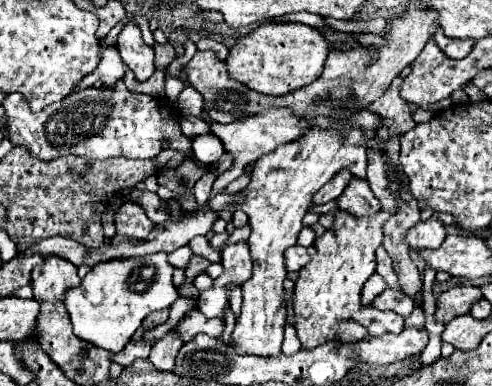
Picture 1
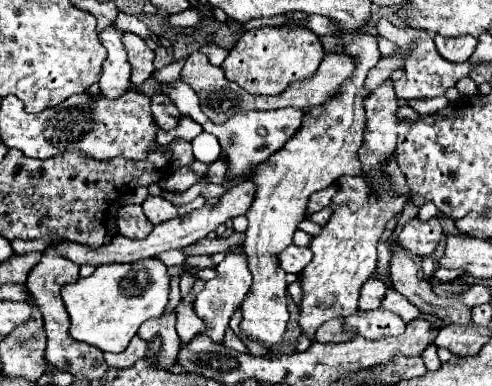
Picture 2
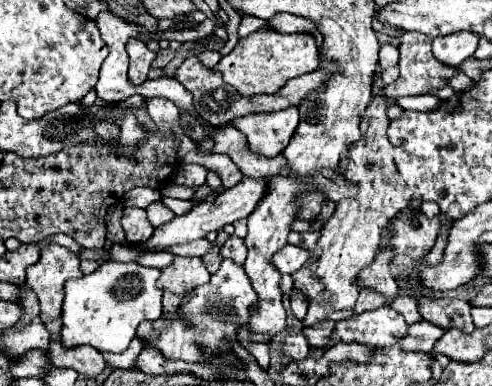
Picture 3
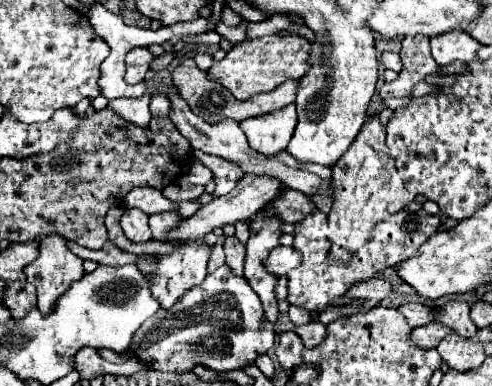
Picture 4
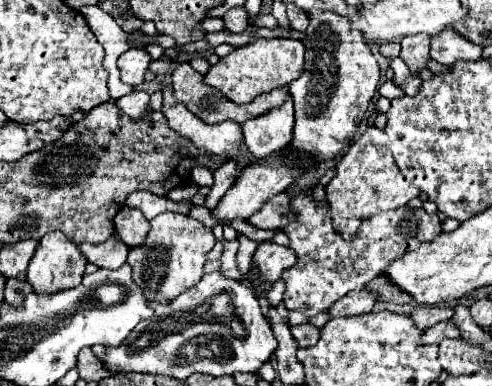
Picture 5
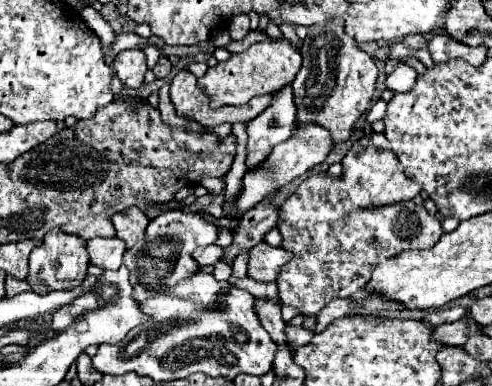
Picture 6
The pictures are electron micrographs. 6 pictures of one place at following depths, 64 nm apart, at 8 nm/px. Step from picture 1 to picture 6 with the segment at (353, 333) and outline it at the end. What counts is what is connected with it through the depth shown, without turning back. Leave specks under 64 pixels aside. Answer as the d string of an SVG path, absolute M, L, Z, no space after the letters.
M286 324L284 332L286 332L286 344L290 348L300 348L300 346L308 344L308 340L312 340L312 336L314 336L304 326L290 326L290 324Z

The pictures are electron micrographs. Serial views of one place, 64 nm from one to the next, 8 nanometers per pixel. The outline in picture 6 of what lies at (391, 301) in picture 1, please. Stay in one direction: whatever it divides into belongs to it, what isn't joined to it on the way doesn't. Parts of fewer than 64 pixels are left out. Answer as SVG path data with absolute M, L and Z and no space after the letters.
M452 306L452 308L444 308L444 310L432 310L428 312L428 316L424 318L424 322L432 324L432 326L440 326L440 324L446 324L446 322L456 322L456 320L462 320L466 316L466 308L462 306Z

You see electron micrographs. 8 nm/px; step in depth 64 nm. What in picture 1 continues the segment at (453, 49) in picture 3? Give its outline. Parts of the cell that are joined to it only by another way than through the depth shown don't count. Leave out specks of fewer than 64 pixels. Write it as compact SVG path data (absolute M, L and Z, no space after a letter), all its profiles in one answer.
M440 28L436 30L434 40L436 40L438 48L440 48L448 58L452 58L452 60L462 60L462 58L466 58L466 56L470 54L472 46L474 46L474 40L468 40L468 38L466 38L466 40L452 40L452 38L444 36L444 34L440 32Z

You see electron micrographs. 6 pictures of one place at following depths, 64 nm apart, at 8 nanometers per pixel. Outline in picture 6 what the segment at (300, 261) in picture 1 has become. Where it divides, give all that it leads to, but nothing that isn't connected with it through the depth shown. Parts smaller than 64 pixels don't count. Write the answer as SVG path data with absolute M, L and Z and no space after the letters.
M256 244L248 250L248 276L258 282L274 282L276 272L290 260L290 252L274 248L270 244Z

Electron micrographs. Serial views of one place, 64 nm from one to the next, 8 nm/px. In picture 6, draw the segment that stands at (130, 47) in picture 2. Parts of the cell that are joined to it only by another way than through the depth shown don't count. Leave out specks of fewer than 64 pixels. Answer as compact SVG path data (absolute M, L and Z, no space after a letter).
M124 50L112 62L118 78L126 88L140 88L146 74L146 56L142 50Z

